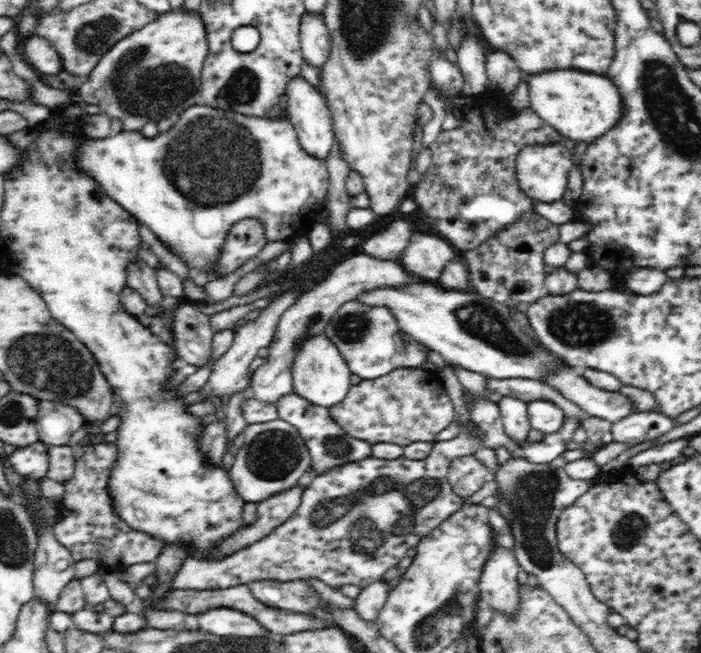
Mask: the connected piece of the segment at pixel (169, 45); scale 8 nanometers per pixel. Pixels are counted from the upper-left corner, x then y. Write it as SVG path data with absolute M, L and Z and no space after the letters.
M172 10L162 13L156 21L150 22L141 30L128 34L102 54L97 66L83 78L78 94L86 104L97 104L102 113L123 123L123 131L140 131L144 124L159 123L165 118L184 113L188 106L194 106L196 92L200 90L201 70L208 57L208 42L205 25L198 13L188 10Z

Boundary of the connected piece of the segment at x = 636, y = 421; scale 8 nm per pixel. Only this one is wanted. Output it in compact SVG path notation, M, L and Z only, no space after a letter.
M636 411L611 423L614 442L636 446L641 442L652 441L664 436L675 427L676 418L665 416L661 412Z

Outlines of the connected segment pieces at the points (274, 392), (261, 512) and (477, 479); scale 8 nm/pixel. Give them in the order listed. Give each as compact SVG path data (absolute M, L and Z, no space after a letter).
M355 254L352 258L340 264L333 264L324 277L305 291L296 302L280 316L275 333L267 346L268 353L265 362L254 370L249 380L253 398L260 402L277 403L282 396L295 392L292 384L293 344L305 335L325 334L329 319L348 300L355 299L367 290L382 287L398 288L402 285L412 285L418 280L414 275L391 261L369 258L367 254Z
M298 487L271 497L257 505L257 517L254 524L246 525L219 546L219 560L248 548L253 543L269 536L282 523L295 514L302 502L303 490Z
M474 455L459 457L450 463L448 482L462 501L476 494L489 479L489 471Z

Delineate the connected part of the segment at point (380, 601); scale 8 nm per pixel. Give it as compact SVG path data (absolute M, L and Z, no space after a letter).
M384 579L366 585L355 599L354 610L357 616L364 621L375 621L380 614L380 610L384 608L390 592L388 582Z

